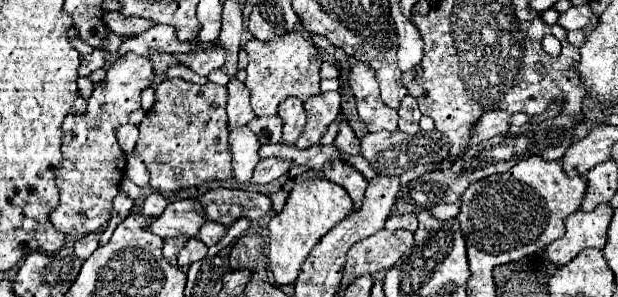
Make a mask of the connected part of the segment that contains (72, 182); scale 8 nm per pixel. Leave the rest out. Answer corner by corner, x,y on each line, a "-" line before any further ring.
133,52
121,56
107,68
105,80
93,84
93,94
87,98
85,114
69,114
63,122
63,162
57,172
61,190
59,206
51,214
51,222
67,238
77,240
91,232
101,232
111,218
111,202
119,194
119,184
125,176
125,152
117,142
117,128
127,124
133,110
141,108
141,92
155,80
147,58

